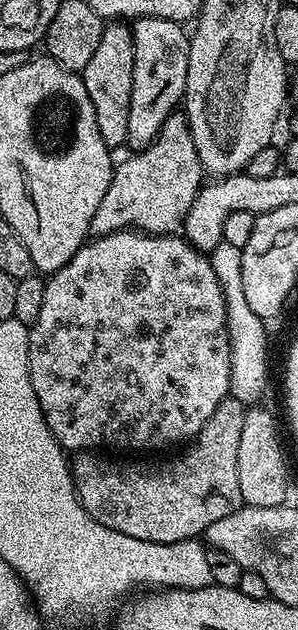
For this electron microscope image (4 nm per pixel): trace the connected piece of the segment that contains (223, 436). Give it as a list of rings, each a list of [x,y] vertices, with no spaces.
[[[233,396],[223,399],[216,408],[212,418],[205,423],[205,425],[195,436],[193,442],[187,445],[184,451],[178,458],[170,458],[158,464],[110,464],[106,466],[106,462],[102,458],[98,458],[97,453],[91,451],[84,451],[77,453],[71,461],[71,472],[73,474],[74,489],[77,490],[78,500],[84,506],[85,512],[90,517],[95,518],[96,522],[100,522],[102,526],[107,526],[108,529],[116,530],[117,533],[127,534],[132,538],[138,538],[140,541],[160,542],[160,543],[176,543],[177,541],[184,541],[195,539],[205,533],[205,530],[214,522],[220,521],[221,518],[226,518],[228,515],[234,513],[240,508],[242,503],[242,495],[240,494],[240,482],[237,477],[237,451],[240,448],[241,431],[244,430],[244,418],[246,417],[245,403]]]

